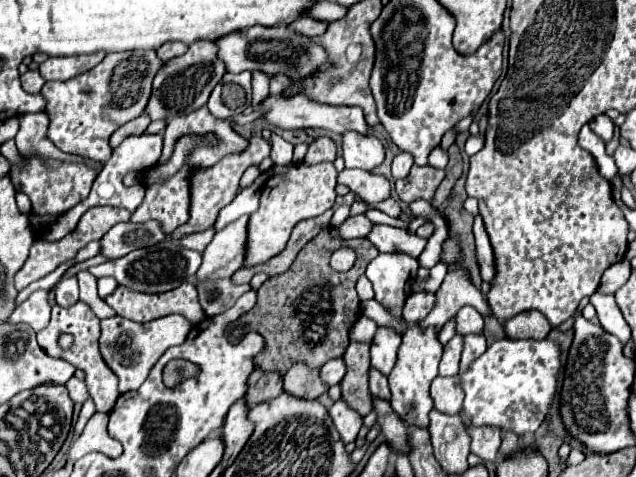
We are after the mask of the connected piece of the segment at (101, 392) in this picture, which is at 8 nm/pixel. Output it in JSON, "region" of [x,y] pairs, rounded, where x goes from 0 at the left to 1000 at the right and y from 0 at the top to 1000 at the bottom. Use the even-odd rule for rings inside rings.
{"region":[[[118,635],[112,644],[93,644],[93,639],[83,639],[83,656],[80,656],[80,673],[77,681],[58,698],[58,715],[61,723],[80,744],[80,748],[93,748],[93,753],[102,753],[108,757],[112,765],[118,765],[121,774],[127,774],[134,782],[134,807],[137,807],[137,820],[140,820],[140,832],[146,836],[153,862],[159,866],[171,866],[187,832],[187,820],[184,820],[184,790],[181,782],[175,782],[168,774],[168,765],[162,761],[162,753],[156,748],[156,665],[137,644],[137,637]],[[93,698],[112,698],[115,702],[115,723],[99,736],[93,732],[90,723],[90,706]]]}

